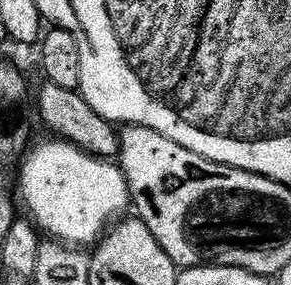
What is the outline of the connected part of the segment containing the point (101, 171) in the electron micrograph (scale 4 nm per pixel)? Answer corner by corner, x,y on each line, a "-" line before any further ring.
47,136
43,143
32,145
18,163
17,182
18,178
19,194
30,221
44,235
76,248
98,242
112,219
129,206
127,181
118,165
61,137

